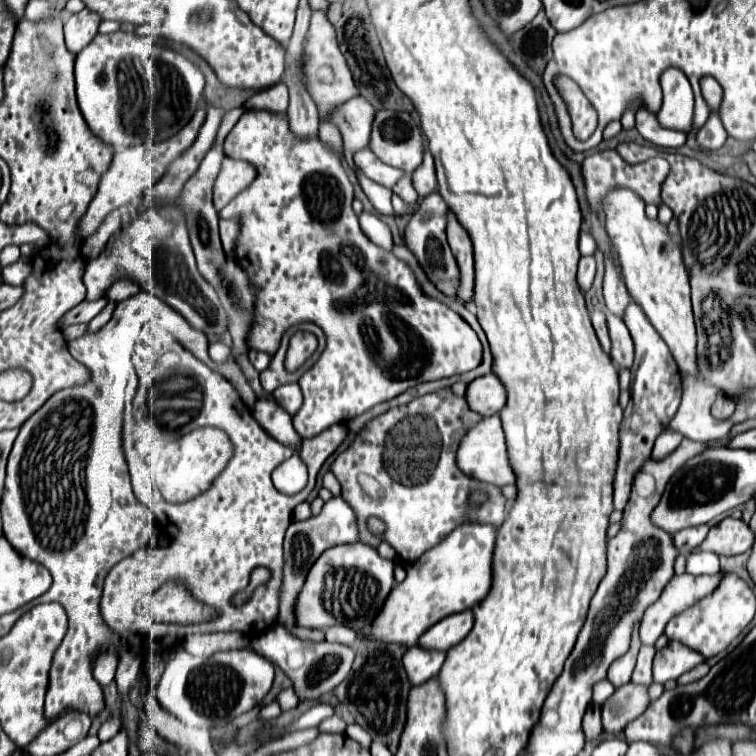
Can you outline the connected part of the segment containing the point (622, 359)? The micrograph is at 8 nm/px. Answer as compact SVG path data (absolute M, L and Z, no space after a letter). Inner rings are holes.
M610 311L606 313L606 321L608 321L608 329L610 329L610 339L612 339L610 357L618 367L628 367L630 369L632 359L634 359L634 347L632 347L630 331L624 325L622 317L618 317Z

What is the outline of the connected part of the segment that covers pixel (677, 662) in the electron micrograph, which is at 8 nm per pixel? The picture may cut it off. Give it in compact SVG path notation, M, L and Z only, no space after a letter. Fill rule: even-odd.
M668 643L654 657L654 681L666 683L670 679L678 679L682 673L700 665L704 657L688 647L680 647L680 643Z

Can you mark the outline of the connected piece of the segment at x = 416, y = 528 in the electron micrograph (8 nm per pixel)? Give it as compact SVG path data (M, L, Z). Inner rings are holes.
M444 387L440 391L416 397L414 401L410 401L404 407L390 409L388 413L376 417L356 435L354 443L336 457L336 461L332 463L332 473L338 477L338 481L342 485L342 497L356 511L362 543L376 547L380 541L386 541L404 561L416 561L424 551L428 551L428 547L434 547L444 535L448 535L454 527L458 527L466 517L480 521L480 523L502 525L502 521L506 519L506 515L504 515L506 499L502 495L502 489L464 475L456 465L456 451L460 445L460 439L468 431L468 427L466 427L468 419L476 419L476 423L478 423L478 421L482 421L482 415L472 411L464 397L454 395L452 387ZM472 489L482 489L490 495L490 499L488 499L488 503L484 503L484 507L468 509L466 499ZM370 517L378 517L386 525L386 531L382 535L370 533L370 529L366 525Z

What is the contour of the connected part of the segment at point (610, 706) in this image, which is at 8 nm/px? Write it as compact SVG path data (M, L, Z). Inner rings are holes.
M626 683L616 689L616 695L608 699L602 707L602 727L606 733L618 735L624 727L634 721L648 707L648 691L646 687L634 687L634 683Z

